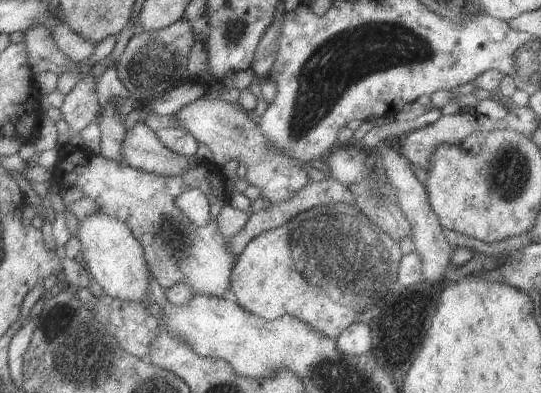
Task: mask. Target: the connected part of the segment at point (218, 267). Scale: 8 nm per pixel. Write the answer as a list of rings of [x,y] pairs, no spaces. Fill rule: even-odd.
[[[62,142],[57,161],[51,170],[51,178],[60,188],[79,187],[84,197],[94,200],[96,212],[123,221],[136,238],[136,241],[141,245],[147,269],[161,287],[166,289],[173,283],[182,282],[189,287],[192,294],[229,297],[229,277],[236,256],[228,253],[227,246],[225,245],[226,238],[219,232],[216,225],[216,215],[218,215],[220,208],[226,201],[224,201],[221,194],[222,186],[216,183],[212,173],[216,173],[216,171],[206,169],[202,163],[195,163],[182,176],[159,176],[131,168],[124,163],[116,163],[100,154],[91,154],[86,149],[77,150]],[[194,188],[202,190],[209,203],[211,218],[202,227],[192,225],[174,203],[177,195],[180,195],[185,189]]]

